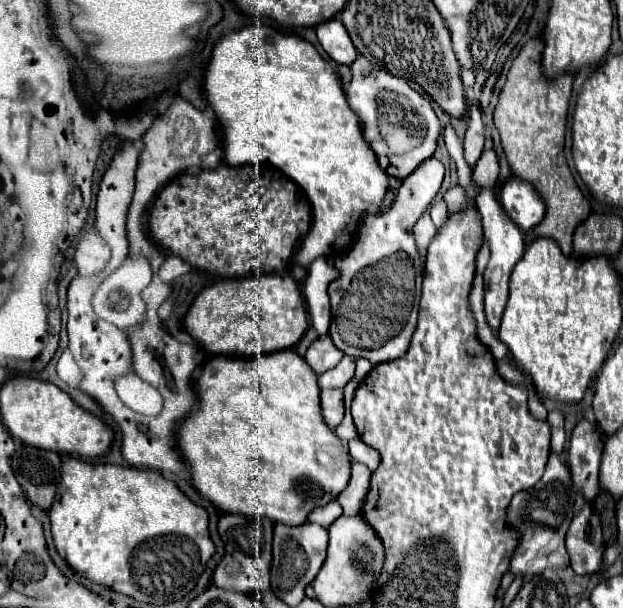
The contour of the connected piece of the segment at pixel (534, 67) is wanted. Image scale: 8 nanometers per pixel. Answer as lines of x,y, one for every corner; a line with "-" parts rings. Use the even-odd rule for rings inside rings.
533,38
513,60
507,82
495,106
495,126
501,134
501,144
513,176
529,180
547,206
545,218
533,228
533,236
555,240
561,252
565,256
571,256
573,232
591,214
589,202
573,180
563,156
563,138
573,74
561,76
555,82
545,80
541,74
541,52
543,40

